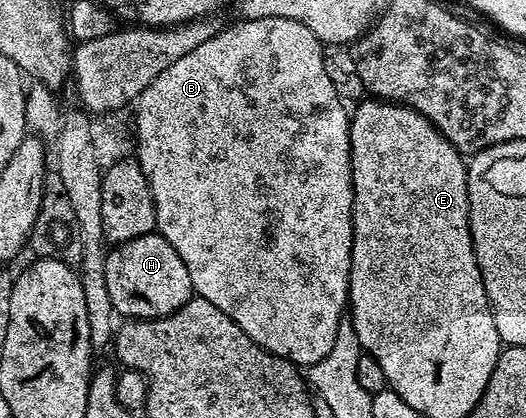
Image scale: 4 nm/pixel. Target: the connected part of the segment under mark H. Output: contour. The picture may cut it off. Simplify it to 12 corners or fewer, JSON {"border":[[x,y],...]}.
{"border":[[157,231],[111,247],[113,311],[159,320],[195,295]]}

